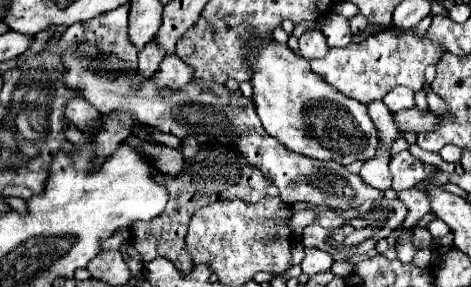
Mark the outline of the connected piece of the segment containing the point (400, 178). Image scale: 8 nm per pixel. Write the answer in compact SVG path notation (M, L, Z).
M408 150L400 152L392 158L390 164L390 172L392 172L392 188L394 190L404 190L404 188L412 188L414 184L418 184L420 180L428 178L430 174L438 174L442 172L440 168L436 168L434 164L426 164L420 162L418 158L414 158Z

